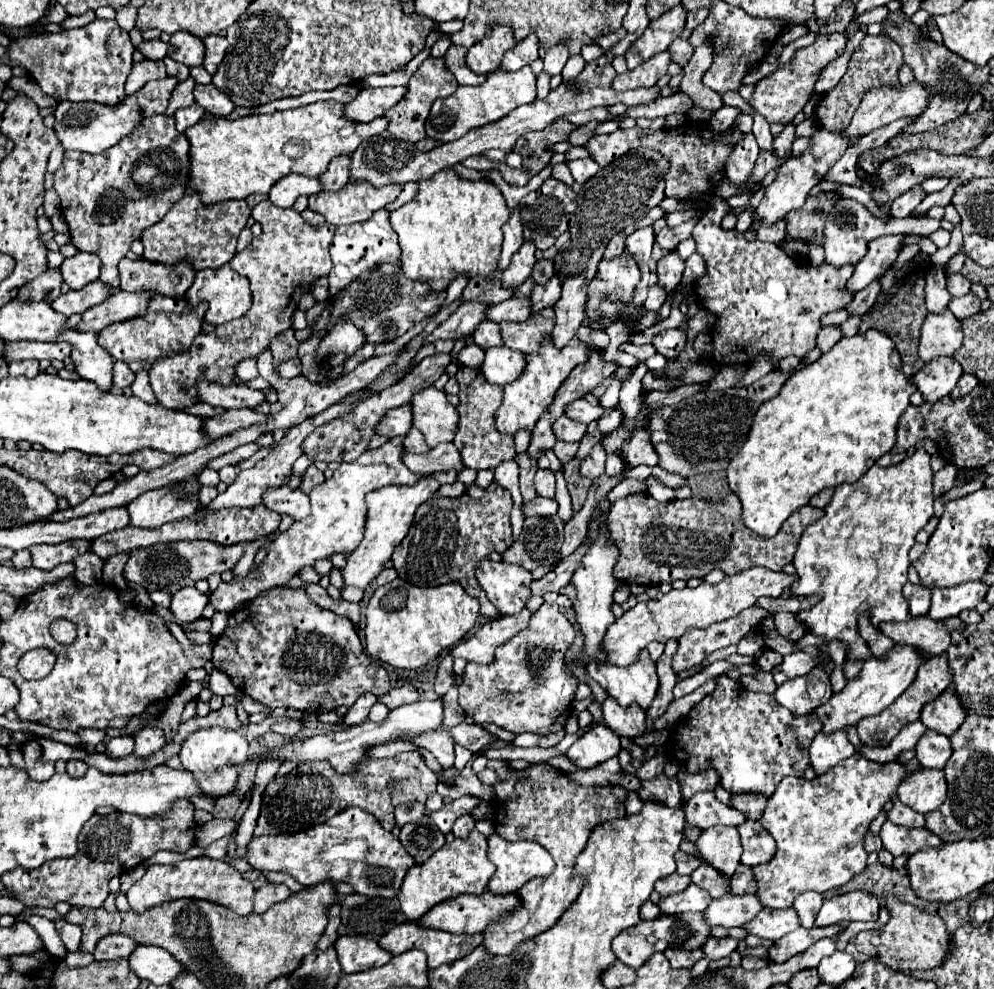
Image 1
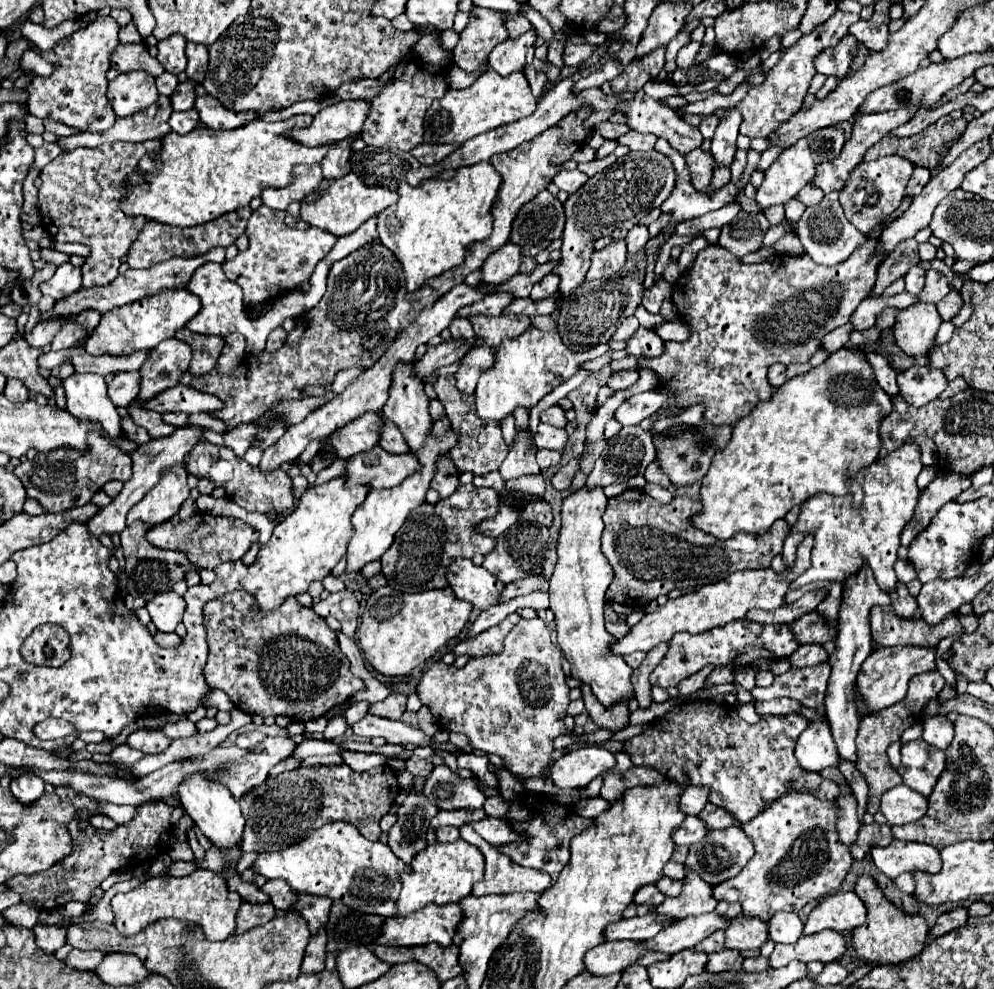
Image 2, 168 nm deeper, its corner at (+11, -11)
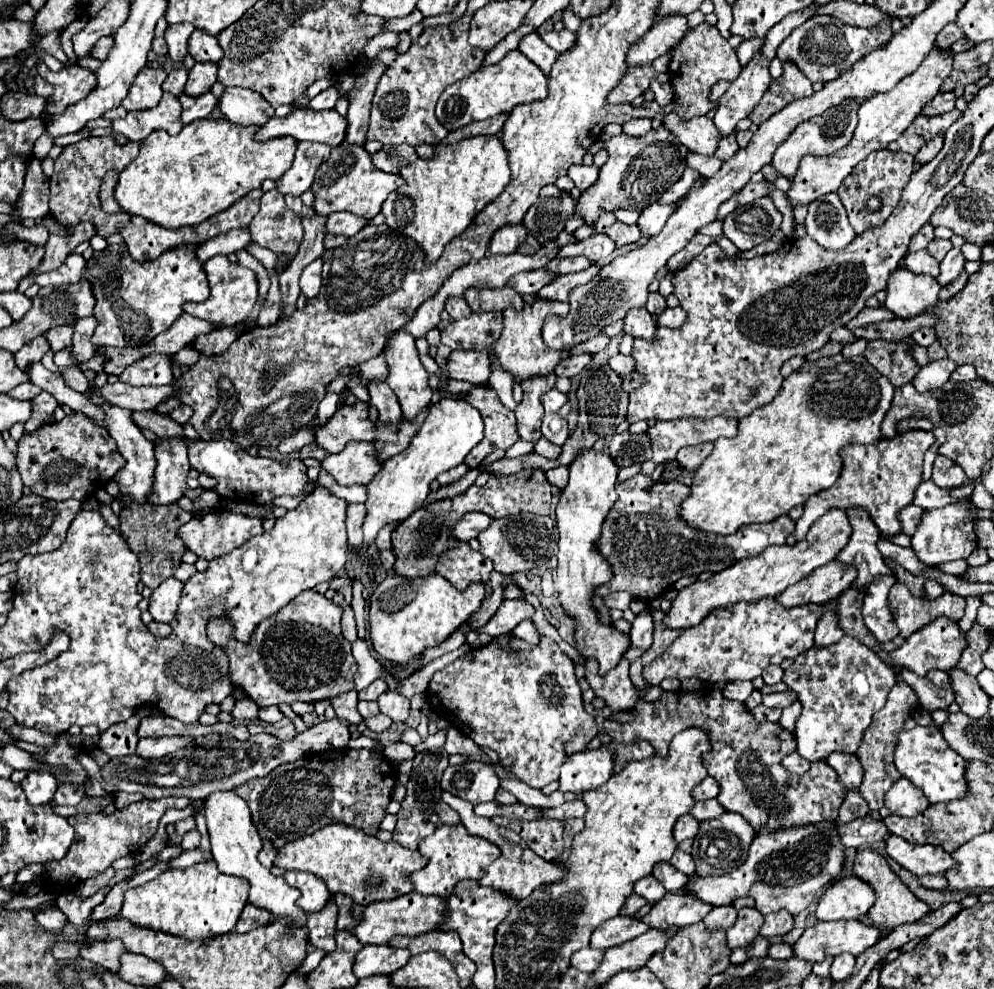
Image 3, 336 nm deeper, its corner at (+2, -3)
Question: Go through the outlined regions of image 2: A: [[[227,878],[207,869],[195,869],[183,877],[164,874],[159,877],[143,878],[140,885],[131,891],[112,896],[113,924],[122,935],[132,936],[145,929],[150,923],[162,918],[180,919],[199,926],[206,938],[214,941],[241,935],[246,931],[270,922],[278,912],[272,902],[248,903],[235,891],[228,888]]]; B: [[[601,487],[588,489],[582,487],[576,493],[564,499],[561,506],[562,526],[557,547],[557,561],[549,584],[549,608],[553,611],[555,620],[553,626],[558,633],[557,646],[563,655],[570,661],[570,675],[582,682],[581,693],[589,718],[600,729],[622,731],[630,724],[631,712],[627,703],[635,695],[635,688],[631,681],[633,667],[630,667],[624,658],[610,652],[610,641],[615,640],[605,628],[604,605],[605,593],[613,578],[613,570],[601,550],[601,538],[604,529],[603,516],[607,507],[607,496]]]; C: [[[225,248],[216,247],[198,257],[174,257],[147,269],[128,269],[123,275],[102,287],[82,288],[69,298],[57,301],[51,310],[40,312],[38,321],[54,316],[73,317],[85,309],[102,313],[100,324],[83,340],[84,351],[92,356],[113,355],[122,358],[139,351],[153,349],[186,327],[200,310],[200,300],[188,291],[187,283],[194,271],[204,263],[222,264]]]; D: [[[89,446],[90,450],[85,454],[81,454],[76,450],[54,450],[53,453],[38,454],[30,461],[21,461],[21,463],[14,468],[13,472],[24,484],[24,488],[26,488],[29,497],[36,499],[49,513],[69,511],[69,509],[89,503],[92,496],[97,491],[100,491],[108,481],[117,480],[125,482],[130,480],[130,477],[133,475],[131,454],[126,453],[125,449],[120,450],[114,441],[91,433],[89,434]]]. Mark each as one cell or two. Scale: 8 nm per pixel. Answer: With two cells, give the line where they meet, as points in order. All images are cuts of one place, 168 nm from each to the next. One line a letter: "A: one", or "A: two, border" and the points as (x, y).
A: two, border (243, 901), (235, 914), (235, 933)
B: two, border (582, 684), (585, 684), (604, 706), (609, 707), (618, 702), (626, 704)
C: two, border (186, 288), (179, 287), (160, 290), (152, 296), (114, 307), (103, 314)
D: one

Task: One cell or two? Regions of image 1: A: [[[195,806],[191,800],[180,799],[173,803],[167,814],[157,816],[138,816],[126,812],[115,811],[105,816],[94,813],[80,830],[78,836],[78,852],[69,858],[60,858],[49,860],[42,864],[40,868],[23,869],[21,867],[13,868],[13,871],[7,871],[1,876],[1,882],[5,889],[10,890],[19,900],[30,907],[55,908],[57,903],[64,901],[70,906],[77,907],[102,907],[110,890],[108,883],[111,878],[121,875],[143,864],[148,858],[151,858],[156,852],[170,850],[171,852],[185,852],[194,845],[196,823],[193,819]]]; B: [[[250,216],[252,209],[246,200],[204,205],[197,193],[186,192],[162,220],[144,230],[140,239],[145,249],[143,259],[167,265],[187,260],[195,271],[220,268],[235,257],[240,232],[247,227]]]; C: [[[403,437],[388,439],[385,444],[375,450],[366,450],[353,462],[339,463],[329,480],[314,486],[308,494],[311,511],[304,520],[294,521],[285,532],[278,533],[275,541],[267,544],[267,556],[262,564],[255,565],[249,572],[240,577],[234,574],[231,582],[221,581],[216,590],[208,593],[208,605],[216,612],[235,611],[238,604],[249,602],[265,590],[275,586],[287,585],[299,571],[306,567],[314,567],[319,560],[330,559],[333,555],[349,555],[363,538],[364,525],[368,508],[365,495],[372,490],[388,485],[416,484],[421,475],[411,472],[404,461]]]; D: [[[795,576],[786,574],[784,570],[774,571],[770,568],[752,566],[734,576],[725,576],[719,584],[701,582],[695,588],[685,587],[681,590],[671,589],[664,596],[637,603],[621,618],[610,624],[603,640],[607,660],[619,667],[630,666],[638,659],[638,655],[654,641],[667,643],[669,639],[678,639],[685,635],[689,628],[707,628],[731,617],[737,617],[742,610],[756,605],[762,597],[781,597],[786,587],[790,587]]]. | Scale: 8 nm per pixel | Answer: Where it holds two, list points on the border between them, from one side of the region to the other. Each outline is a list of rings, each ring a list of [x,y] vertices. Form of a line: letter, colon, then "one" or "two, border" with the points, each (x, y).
A: one
B: one
C: one
D: one

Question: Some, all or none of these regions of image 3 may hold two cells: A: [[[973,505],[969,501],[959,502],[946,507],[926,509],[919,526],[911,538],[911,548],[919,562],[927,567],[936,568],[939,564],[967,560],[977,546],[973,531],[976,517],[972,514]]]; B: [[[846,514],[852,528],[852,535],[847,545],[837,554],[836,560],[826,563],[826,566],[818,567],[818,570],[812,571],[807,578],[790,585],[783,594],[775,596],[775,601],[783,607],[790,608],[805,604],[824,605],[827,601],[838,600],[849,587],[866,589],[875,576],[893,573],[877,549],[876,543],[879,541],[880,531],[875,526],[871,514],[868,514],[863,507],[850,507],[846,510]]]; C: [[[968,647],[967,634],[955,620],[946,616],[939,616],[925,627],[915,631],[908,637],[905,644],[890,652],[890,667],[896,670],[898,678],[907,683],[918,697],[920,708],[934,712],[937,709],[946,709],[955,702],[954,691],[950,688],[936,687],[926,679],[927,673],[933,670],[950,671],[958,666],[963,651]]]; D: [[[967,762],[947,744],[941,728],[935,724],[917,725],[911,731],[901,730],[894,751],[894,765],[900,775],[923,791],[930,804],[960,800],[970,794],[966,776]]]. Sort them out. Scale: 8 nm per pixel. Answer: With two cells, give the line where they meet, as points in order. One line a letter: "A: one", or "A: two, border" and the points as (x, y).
A: one
B: two, border (835, 560), (850, 564), (855, 569), (856, 573), (852, 585)
C: two, border (896, 672), (904, 667), (925, 677)
D: one

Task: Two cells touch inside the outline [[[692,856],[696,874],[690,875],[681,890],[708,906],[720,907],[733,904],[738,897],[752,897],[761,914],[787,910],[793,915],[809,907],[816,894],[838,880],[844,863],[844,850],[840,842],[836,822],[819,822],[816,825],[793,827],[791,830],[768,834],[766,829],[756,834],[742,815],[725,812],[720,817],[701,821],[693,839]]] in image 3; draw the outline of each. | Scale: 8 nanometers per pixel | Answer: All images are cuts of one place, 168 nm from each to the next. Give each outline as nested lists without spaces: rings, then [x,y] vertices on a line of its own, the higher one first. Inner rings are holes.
[[[725,812],[715,819],[701,821],[692,845],[696,874],[717,876],[740,867],[749,856],[750,845],[755,836],[756,833],[748,826],[747,820],[733,812]]]
[[[819,822],[816,825],[793,827],[791,830],[775,831],[774,834],[768,834],[764,829],[754,837],[749,856],[740,867],[717,876],[690,875],[681,890],[712,907],[731,905],[738,897],[748,896],[752,897],[756,903],[754,908],[757,908],[763,916],[780,910],[787,910],[797,915],[809,907],[818,892],[825,890],[840,878],[845,848],[841,845],[836,822]]]

